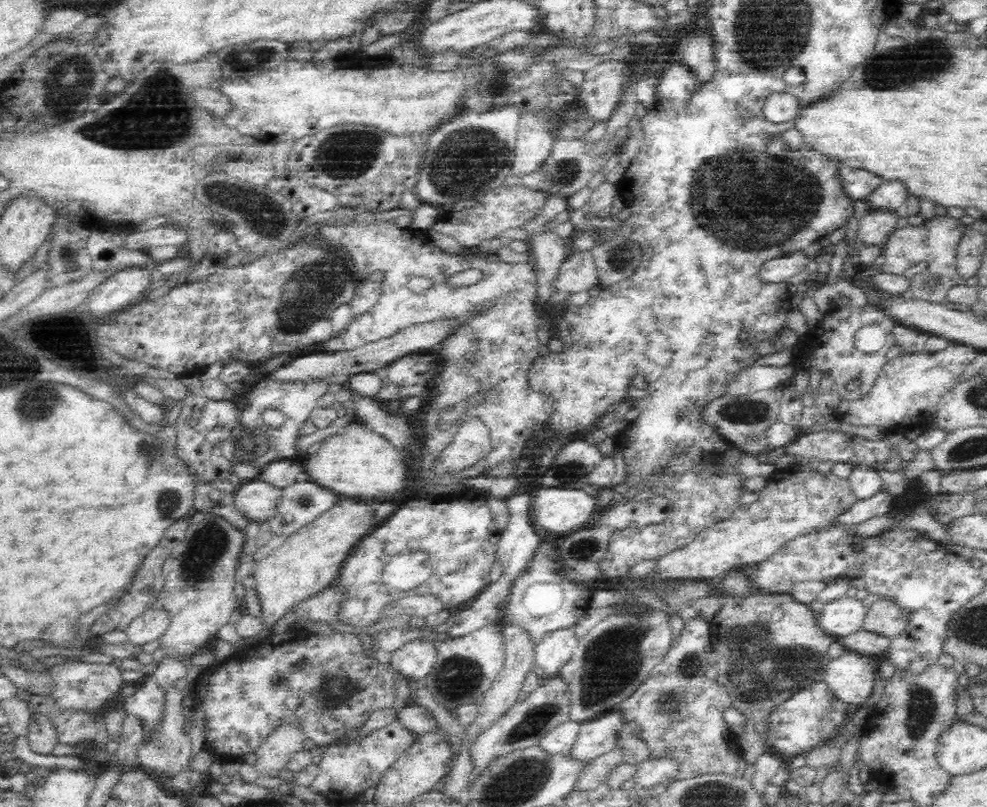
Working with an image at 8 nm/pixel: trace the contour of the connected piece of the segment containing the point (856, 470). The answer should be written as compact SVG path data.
M849 464L840 469L846 475L852 491L862 498L869 498L883 490L883 481L879 475L879 467L868 464Z

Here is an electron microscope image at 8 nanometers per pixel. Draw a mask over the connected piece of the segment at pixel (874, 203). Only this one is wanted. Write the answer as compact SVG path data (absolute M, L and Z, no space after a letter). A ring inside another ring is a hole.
M882 182L870 192L859 211L895 211L906 200L908 194L900 182Z

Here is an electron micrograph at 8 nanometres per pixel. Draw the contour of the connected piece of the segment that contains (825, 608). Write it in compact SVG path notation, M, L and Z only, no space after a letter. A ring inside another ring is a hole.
M830 587L816 605L817 624L828 635L845 636L858 631L866 614L866 598L854 588Z

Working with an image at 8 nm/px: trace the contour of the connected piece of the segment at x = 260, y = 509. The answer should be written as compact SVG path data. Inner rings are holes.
M254 472L245 473L232 488L236 509L263 527L274 516L284 496L284 487L269 484Z

